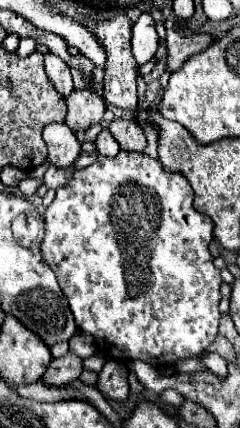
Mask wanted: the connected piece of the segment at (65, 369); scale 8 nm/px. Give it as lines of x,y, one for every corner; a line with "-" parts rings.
68,352
66,356
50,362
46,374
42,376
42,382
48,388
60,388
60,386
66,386
66,384
78,380
80,374
82,374
82,360

